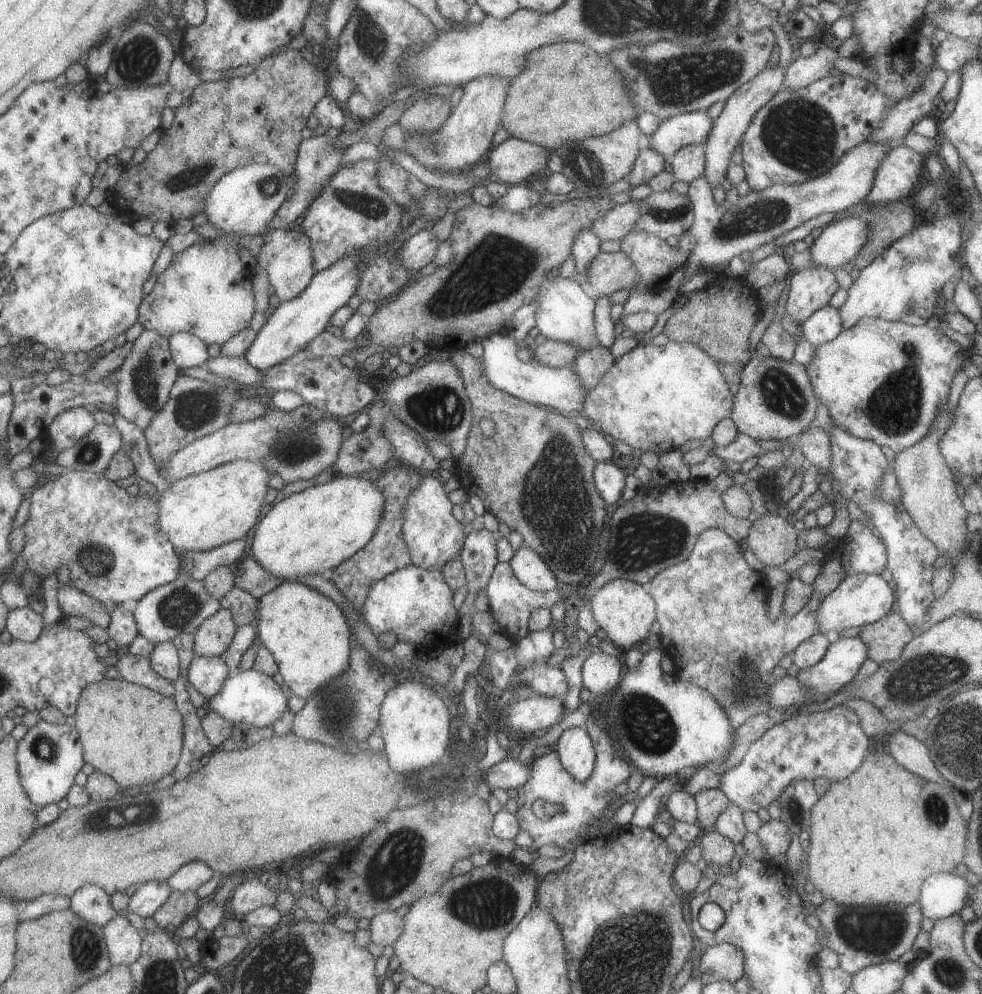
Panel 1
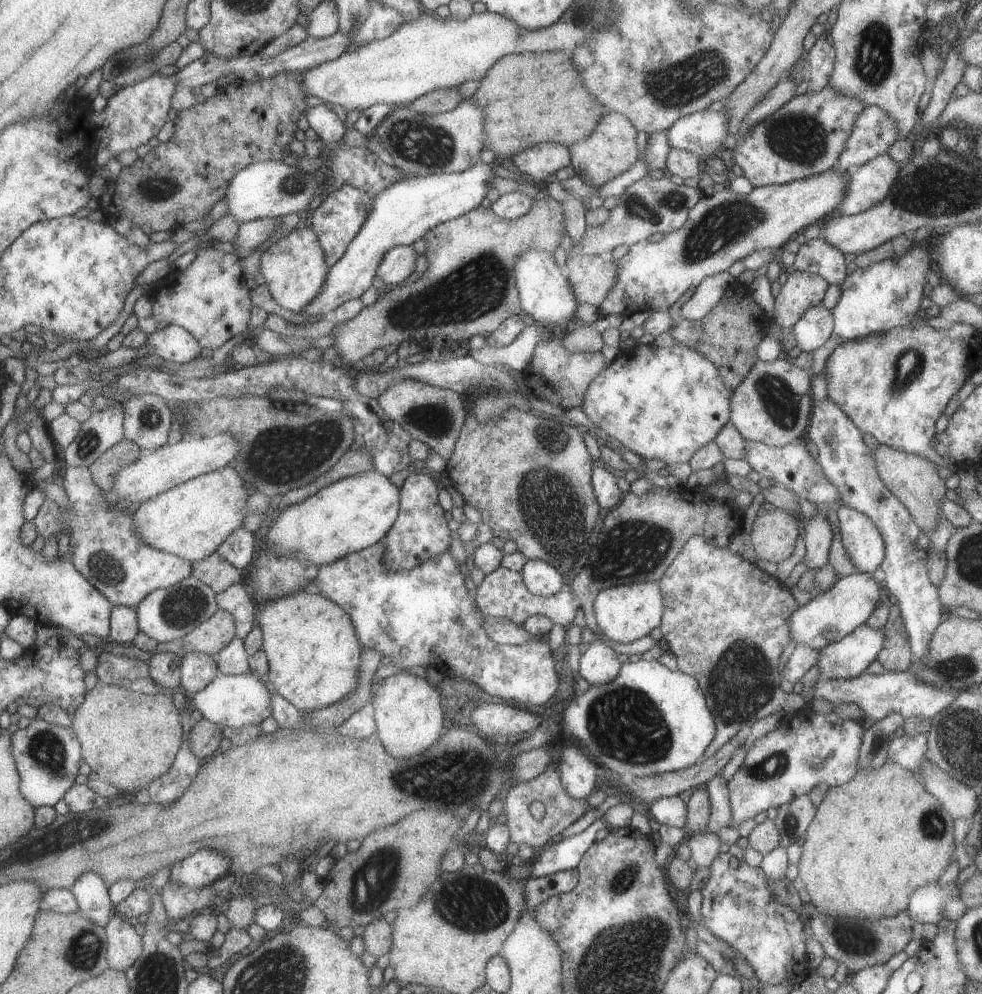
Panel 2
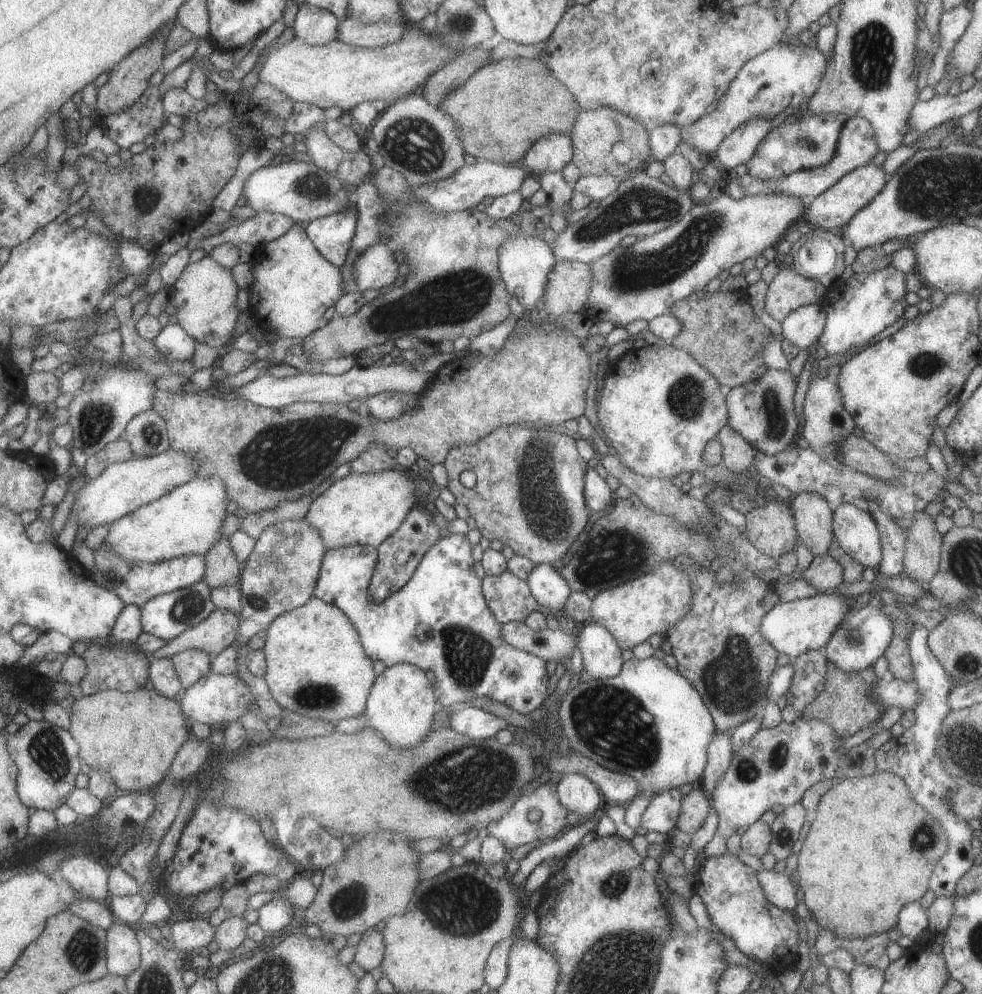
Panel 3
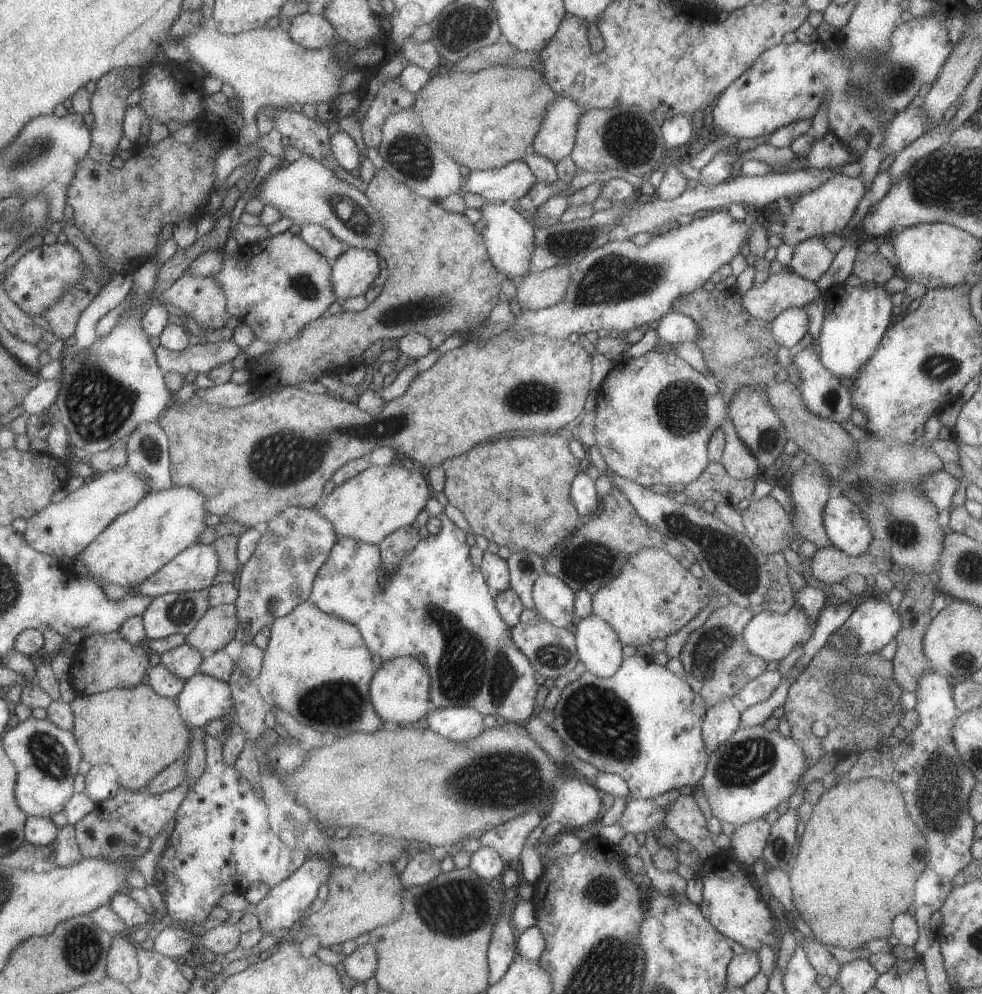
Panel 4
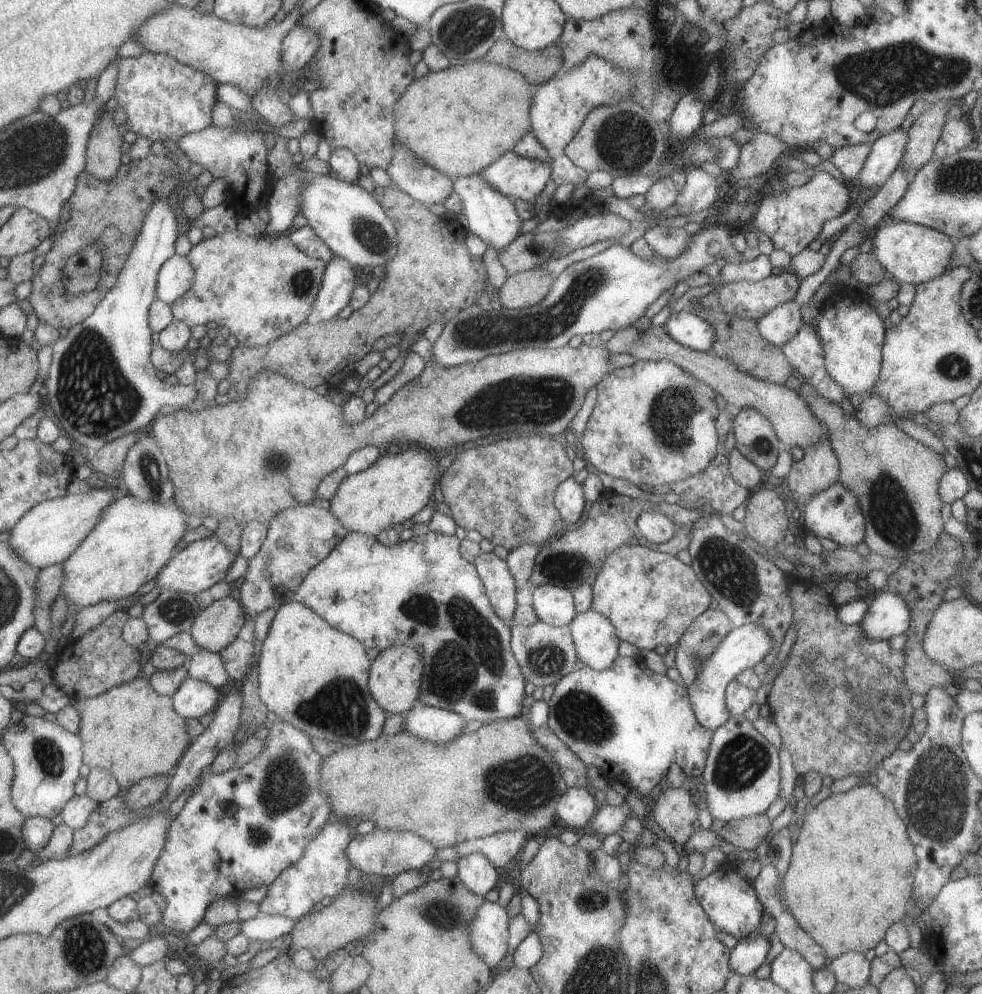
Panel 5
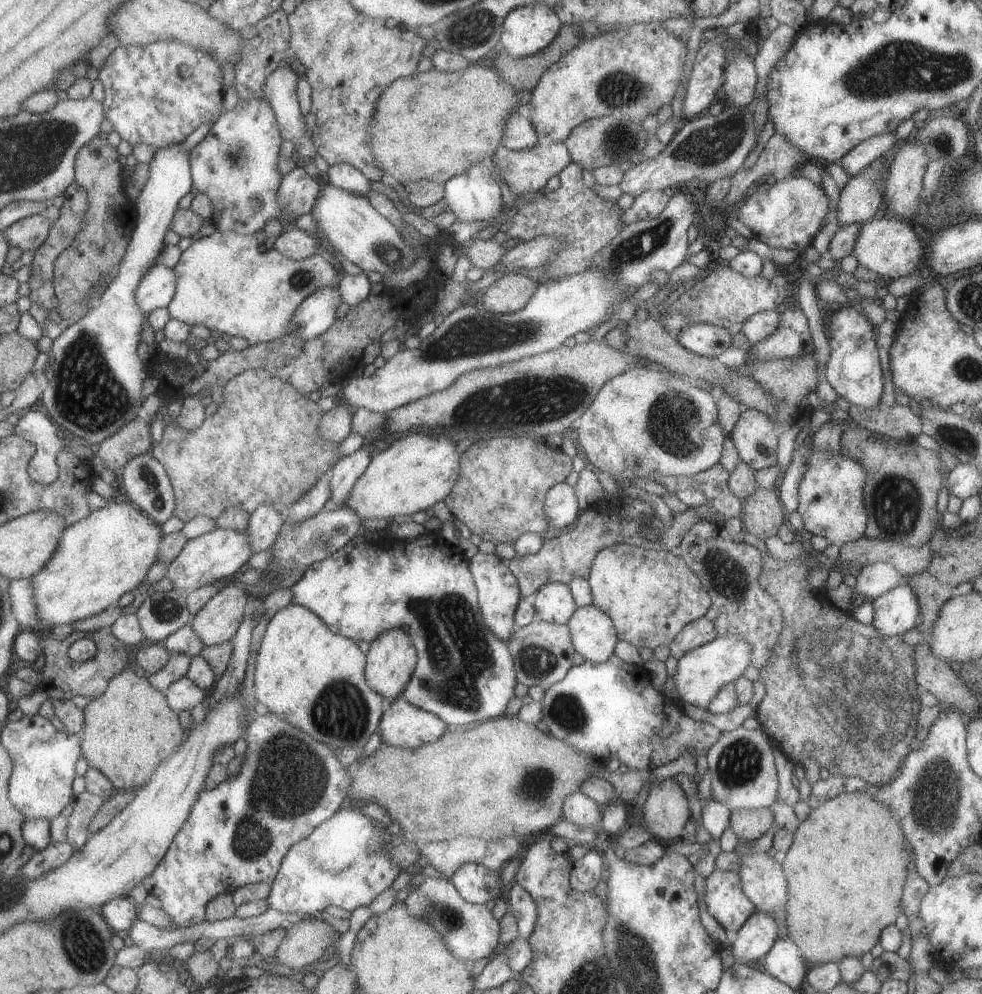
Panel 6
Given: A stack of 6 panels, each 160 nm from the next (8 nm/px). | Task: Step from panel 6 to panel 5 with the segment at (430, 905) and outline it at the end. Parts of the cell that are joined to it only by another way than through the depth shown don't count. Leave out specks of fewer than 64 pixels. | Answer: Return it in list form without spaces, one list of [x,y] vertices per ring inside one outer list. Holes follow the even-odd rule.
[[[485,900],[470,922],[470,945],[492,971],[507,952],[508,920],[505,907]]]

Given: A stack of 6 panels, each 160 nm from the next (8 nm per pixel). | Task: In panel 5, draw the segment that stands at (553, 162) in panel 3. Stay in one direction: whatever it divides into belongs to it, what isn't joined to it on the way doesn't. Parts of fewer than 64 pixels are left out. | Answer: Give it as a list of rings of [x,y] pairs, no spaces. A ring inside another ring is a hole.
[[[589,55],[584,62],[579,63],[577,67],[565,71],[562,75],[555,75],[547,82],[541,83],[534,88],[531,97],[531,106],[528,112],[531,128],[530,132],[546,150],[549,150],[549,148],[564,150],[565,146],[567,146],[573,136],[576,135],[586,114],[593,107],[597,105],[611,105],[623,99],[629,99],[633,87],[630,71],[623,73],[608,60],[595,55]]]

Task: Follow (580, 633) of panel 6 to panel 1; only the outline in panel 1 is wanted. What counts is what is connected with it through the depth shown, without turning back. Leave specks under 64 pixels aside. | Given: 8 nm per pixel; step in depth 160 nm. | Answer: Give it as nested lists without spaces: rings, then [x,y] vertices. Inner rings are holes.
[[[593,651],[581,665],[581,680],[583,687],[595,696],[605,698],[618,687],[623,675],[623,664],[605,653]]]

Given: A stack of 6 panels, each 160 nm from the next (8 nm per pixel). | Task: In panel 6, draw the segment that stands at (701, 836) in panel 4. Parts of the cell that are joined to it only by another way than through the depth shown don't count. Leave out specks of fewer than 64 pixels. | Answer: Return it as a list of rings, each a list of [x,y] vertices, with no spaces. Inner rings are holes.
[[[673,777],[650,786],[642,811],[653,837],[674,842],[681,839],[683,826],[690,817],[689,802]]]

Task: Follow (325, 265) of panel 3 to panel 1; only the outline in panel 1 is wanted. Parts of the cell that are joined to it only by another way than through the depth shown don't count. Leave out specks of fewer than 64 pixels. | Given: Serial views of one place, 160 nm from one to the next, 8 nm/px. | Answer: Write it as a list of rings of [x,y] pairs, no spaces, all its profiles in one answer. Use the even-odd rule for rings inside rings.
[[[285,227],[271,229],[262,235],[264,244],[256,261],[268,275],[269,285],[273,287],[273,295],[283,303],[297,297],[311,281],[315,272],[312,266],[312,255],[307,236],[295,230],[286,230]]]

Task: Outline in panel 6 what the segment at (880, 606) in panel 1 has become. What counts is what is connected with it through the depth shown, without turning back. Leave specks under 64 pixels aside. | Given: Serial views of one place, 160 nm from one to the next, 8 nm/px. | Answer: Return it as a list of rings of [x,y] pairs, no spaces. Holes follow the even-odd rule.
[[[719,635],[711,642],[702,644],[681,658],[678,658],[677,669],[672,676],[679,695],[679,704],[691,704],[707,710],[708,704],[716,697],[720,688],[733,683],[750,664],[750,644],[741,637]]]

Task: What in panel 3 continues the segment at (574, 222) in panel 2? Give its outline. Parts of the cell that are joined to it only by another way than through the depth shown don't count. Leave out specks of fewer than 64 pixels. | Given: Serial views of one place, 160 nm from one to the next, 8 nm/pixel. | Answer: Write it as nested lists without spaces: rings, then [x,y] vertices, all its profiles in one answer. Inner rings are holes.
[[[560,171],[546,172],[535,175],[539,181],[540,188],[547,194],[548,207],[553,211],[568,215],[573,210],[569,208],[569,201],[574,193],[572,185],[565,182]]]

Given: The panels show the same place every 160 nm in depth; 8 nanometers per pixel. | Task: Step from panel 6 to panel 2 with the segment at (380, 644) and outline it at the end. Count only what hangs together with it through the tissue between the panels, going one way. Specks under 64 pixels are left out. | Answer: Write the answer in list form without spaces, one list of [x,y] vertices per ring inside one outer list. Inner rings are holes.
[[[397,674],[376,685],[369,711],[376,724],[376,733],[385,752],[396,759],[408,759],[427,750],[440,738],[446,712],[435,688],[412,674]]]

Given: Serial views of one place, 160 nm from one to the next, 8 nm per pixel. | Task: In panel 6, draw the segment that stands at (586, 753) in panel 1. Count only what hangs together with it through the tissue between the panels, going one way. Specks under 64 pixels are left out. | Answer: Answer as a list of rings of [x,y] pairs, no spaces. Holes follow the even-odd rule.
[[[577,790],[568,794],[562,804],[562,816],[571,824],[587,827],[601,823],[601,806],[593,802],[585,793]]]

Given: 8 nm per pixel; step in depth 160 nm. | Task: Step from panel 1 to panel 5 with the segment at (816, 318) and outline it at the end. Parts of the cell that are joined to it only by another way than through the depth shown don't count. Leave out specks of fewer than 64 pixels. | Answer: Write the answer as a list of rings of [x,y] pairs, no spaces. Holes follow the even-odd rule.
[[[795,301],[778,304],[756,321],[758,333],[771,344],[782,347],[802,325],[801,312]]]

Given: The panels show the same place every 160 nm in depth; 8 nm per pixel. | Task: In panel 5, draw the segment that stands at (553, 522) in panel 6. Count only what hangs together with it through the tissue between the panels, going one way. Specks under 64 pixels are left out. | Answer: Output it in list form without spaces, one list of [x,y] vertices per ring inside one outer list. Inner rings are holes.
[[[573,476],[567,477],[555,488],[554,507],[561,515],[564,524],[575,524],[583,512],[585,500],[582,484],[578,484]]]

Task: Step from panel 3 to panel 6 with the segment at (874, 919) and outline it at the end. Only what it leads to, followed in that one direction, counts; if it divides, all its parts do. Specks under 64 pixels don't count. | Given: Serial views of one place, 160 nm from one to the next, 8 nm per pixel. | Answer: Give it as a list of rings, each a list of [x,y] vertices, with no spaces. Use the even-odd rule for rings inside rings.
[[[864,790],[841,793],[823,802],[818,807],[810,809],[808,816],[799,823],[793,833],[793,842],[787,849],[782,862],[783,874],[786,878],[786,931],[789,942],[794,942],[802,952],[807,965],[814,966],[828,962],[837,963],[845,956],[860,958],[865,952],[869,952],[878,943],[880,932],[889,925],[893,925],[897,914],[900,912],[900,898],[907,876],[907,865],[910,856],[906,849],[906,840],[903,836],[900,824],[894,821],[889,811],[882,802],[870,797]]]

